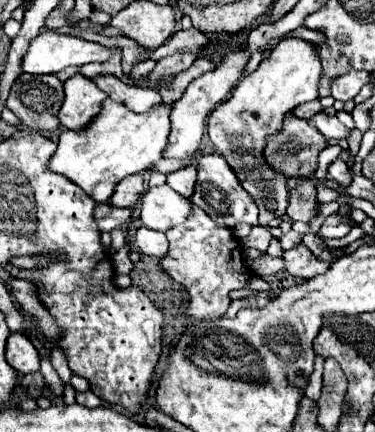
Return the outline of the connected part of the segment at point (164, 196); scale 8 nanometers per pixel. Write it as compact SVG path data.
M168 185L152 187L140 201L140 219L144 227L168 231L182 223L190 213L190 201L172 191Z

